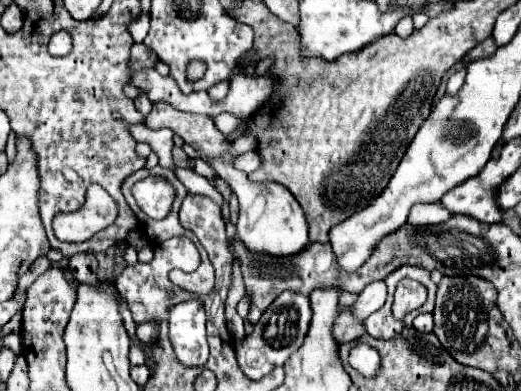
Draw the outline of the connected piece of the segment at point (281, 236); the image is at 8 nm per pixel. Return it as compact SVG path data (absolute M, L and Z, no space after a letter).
M251 135L239 137L234 141L230 150L223 156L215 158L215 162L207 162L221 180L225 180L233 192L239 198L239 220L237 220L237 234L245 248L255 254L269 254L275 258L289 258L299 252L303 252L311 240L309 240L309 224L305 218L303 208L293 198L293 194L275 182L249 182L245 172L239 172L233 168L231 159L240 153L255 150L256 139Z

